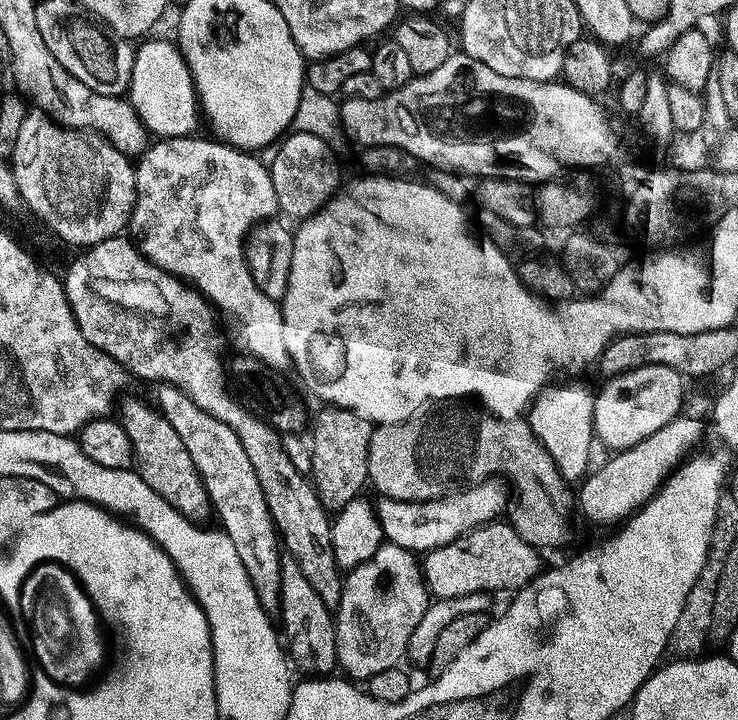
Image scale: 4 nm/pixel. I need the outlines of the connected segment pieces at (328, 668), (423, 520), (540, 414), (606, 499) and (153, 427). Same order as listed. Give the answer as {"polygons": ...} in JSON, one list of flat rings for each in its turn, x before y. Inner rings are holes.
{"polygons":[[[291,558,285,559,281,566,282,590,281,604,278,613,282,625,282,636,286,641,286,651,291,663,297,669,301,668,308,678,328,678,337,671,338,642,336,641,336,617,333,609,322,602,318,590,310,584,306,574],[284,623,284,628,283,624],[297,664,297,665,296,665],[333,671,333,672,332,672]],[[493,478,483,484,473,484,467,490,444,496,440,500,428,500,425,504,381,499,375,509,380,517,385,541,394,546,402,546,402,550,407,552,427,554,442,546,448,546,466,533,473,532,475,528,483,528,485,524,499,521,503,517,500,515,503,514,504,507,506,512,510,504,510,492,508,500,508,492,500,482]],[[564,384,561,388,556,387,549,387,532,406,530,423,533,432,540,440,540,445,548,451,550,458,556,463,556,468,565,481,577,480,580,482,589,475,588,463,592,460,592,444,594,445,596,440,596,396,584,384]],[[677,418,638,447,613,455,609,464,602,465,597,472,595,469,583,481,584,489,578,492,579,511,581,508,598,524,612,524,615,520,627,521,629,516,653,500,664,487,665,480,689,459,688,451,700,440,699,422,684,419]],[[128,400,122,404,118,408,118,423,130,438,134,468,139,472,142,482,146,482,154,494,166,498,166,502,170,502,170,506,174,506,174,510,178,510,186,519,193,522,207,521,204,519,208,515,211,517,214,512,211,500,198,468,177,431,155,407,152,409,140,400]]]}

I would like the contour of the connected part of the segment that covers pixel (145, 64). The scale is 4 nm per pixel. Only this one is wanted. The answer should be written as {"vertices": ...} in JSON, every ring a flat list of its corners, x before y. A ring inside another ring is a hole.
{"vertices":[[145,39,136,53,130,103,136,107,140,121,153,137,174,140,179,136,193,135,200,120,202,124,202,109,192,71,188,69,184,53,173,41,171,44,168,40,152,39]]}

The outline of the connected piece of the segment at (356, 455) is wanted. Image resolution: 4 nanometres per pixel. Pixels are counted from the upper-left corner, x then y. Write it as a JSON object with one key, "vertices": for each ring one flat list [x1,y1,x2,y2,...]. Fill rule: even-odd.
{"vertices":[[324,406,314,416,316,433,310,436,310,447,314,466,311,479,314,487,329,513,338,514,350,502,354,502,369,483,368,463,374,426,366,418,354,414,345,408]]}

